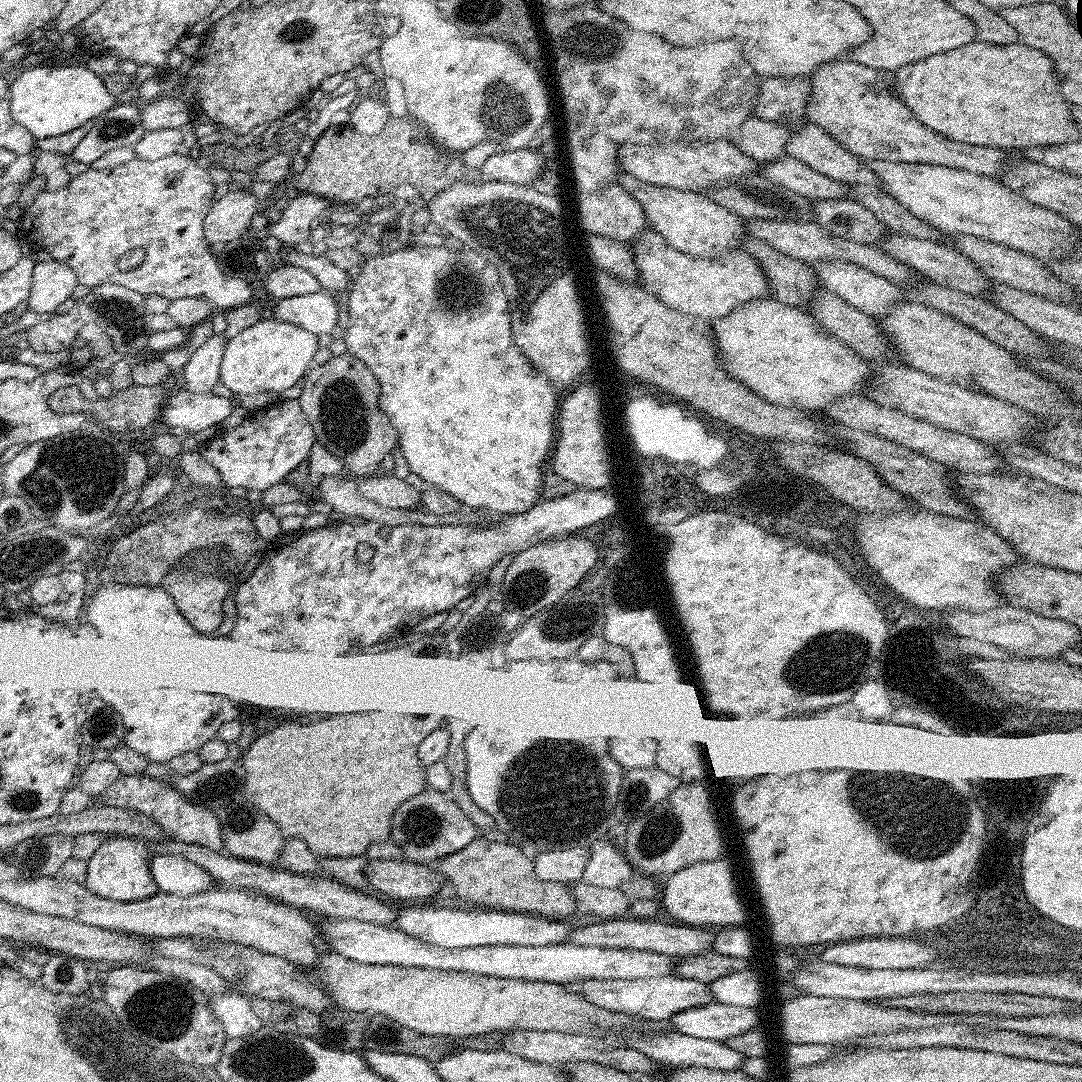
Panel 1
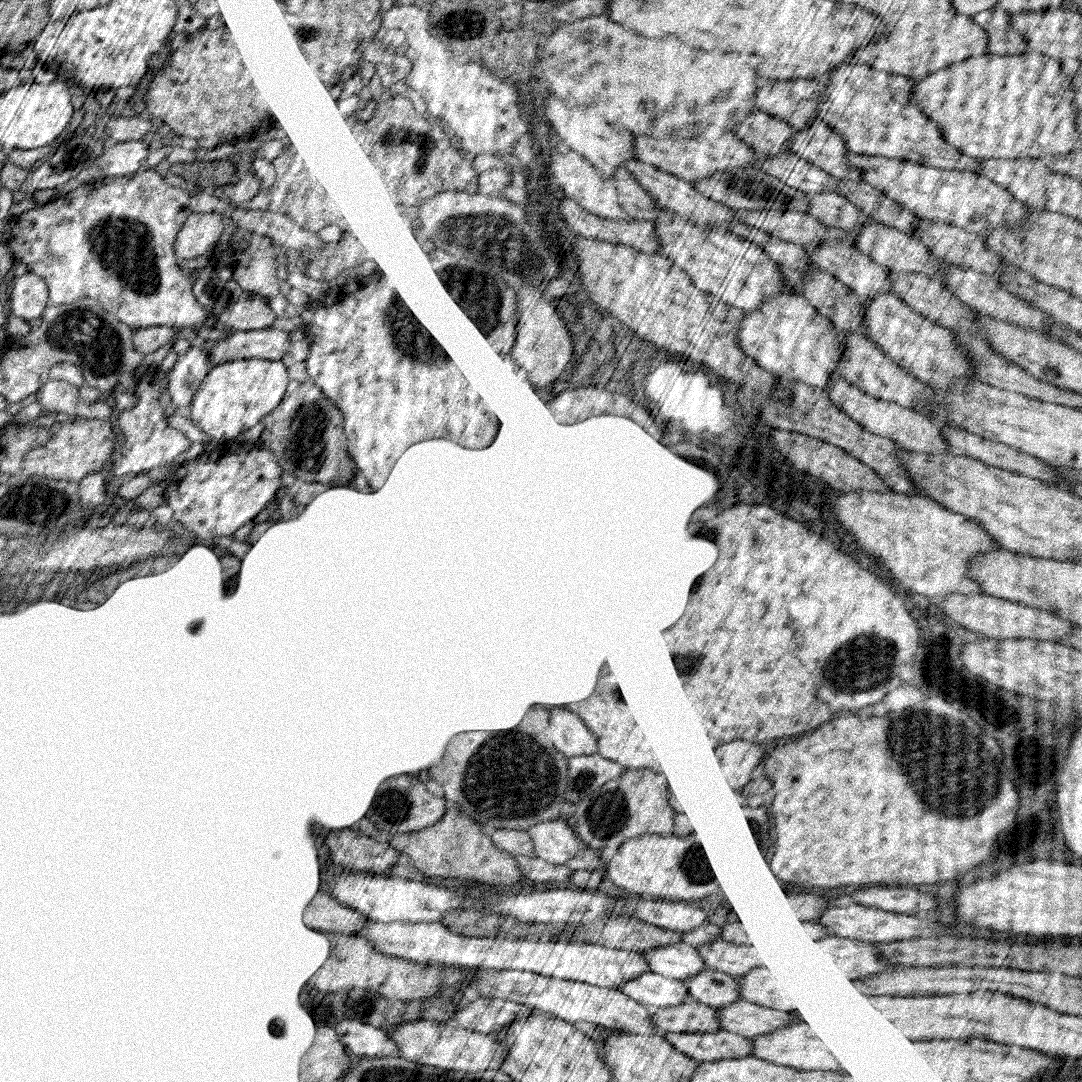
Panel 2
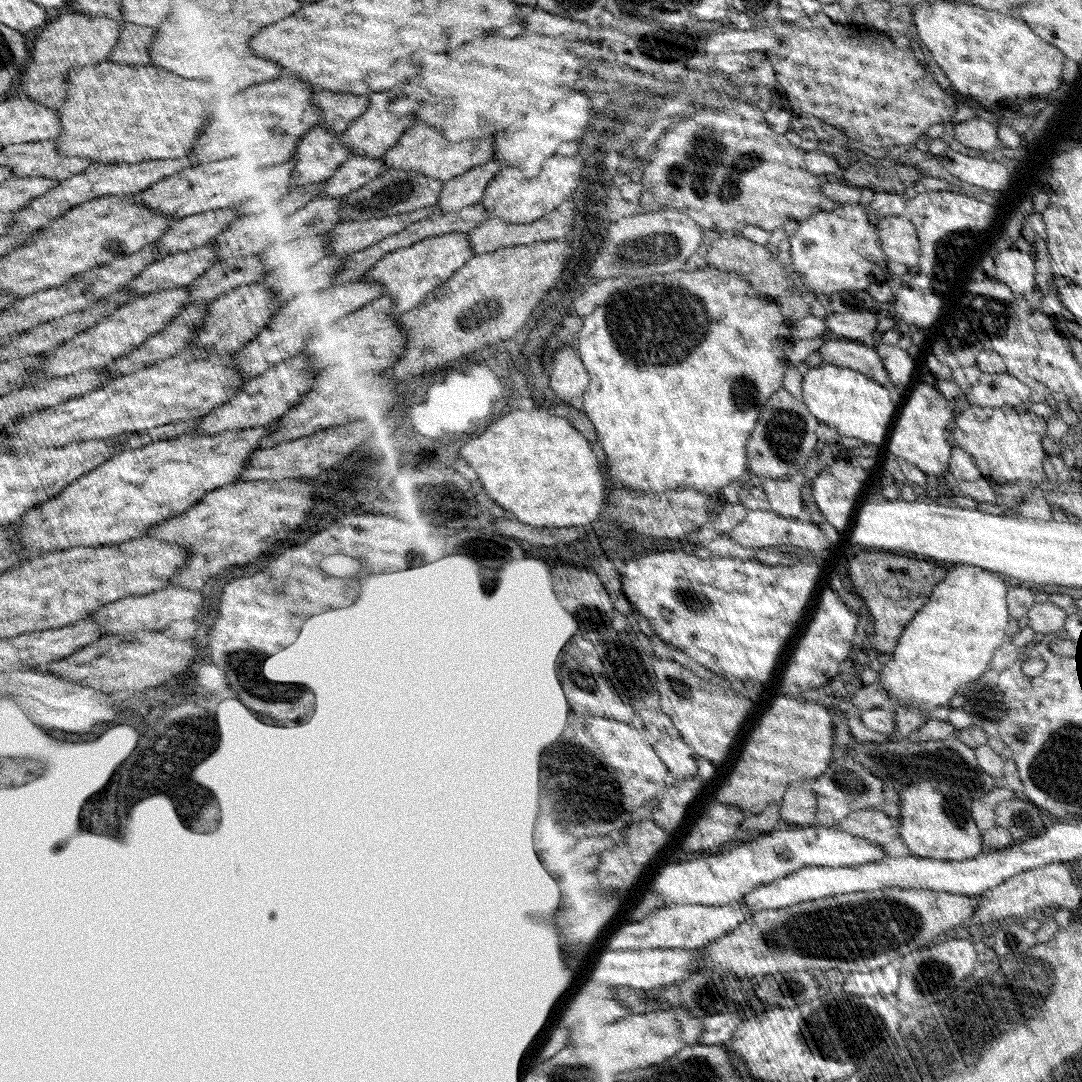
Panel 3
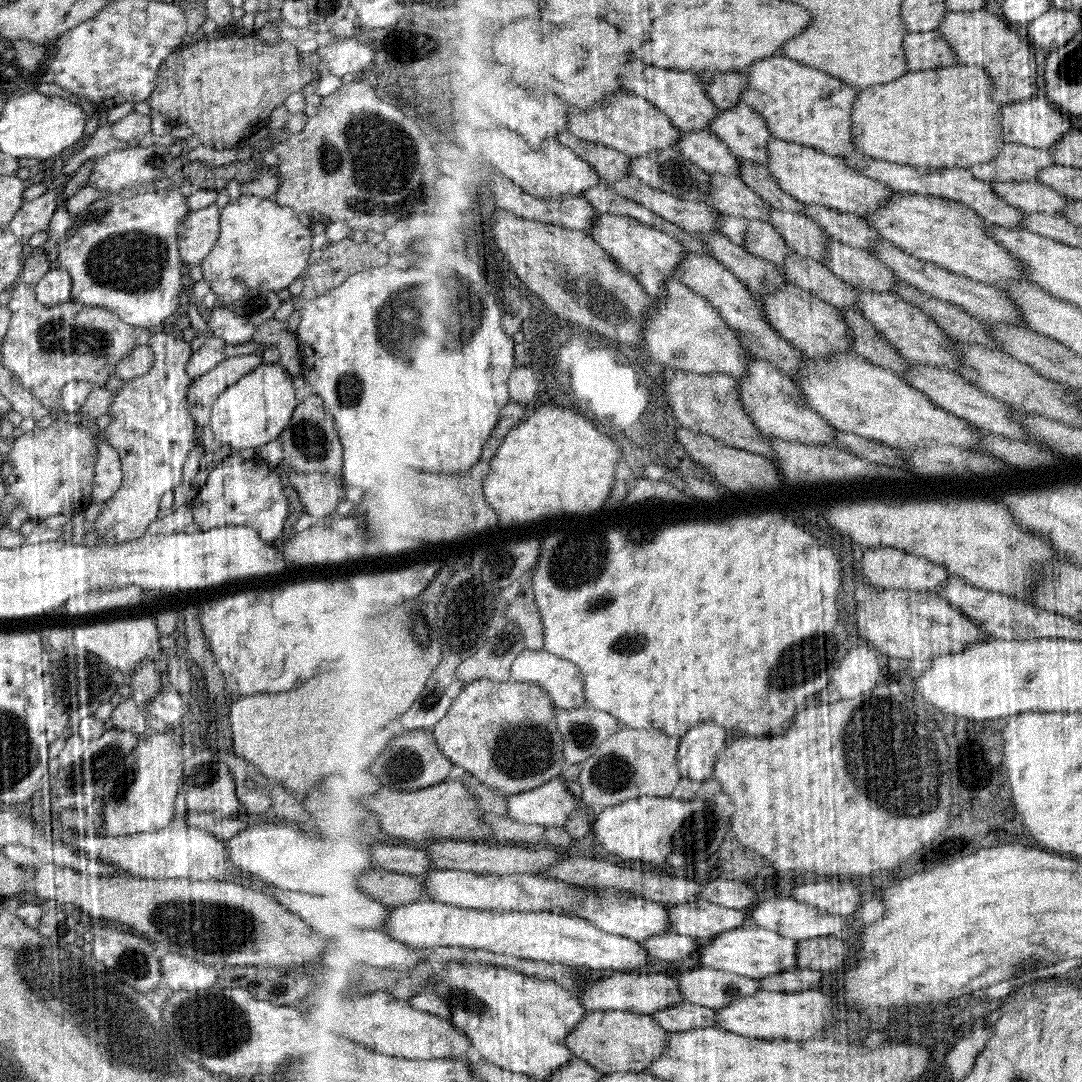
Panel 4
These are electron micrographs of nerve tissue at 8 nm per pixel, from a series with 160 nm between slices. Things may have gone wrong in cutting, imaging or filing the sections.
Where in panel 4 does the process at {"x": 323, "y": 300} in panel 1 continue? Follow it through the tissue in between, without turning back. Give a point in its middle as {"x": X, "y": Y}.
{"x": 204, "y": 392}

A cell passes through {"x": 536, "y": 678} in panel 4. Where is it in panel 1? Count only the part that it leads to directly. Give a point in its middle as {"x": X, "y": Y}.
{"x": 631, "y": 749}

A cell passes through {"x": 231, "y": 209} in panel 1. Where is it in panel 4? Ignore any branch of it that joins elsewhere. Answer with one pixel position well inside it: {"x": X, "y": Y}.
{"x": 201, "y": 230}

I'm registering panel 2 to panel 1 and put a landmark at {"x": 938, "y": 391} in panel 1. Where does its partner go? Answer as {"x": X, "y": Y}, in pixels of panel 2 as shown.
{"x": 956, "y": 404}

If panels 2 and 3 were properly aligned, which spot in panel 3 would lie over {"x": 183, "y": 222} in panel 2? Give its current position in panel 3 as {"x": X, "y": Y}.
{"x": 903, "y": 231}

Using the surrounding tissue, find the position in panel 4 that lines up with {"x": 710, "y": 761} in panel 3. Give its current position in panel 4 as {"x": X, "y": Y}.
{"x": 394, "y": 715}

